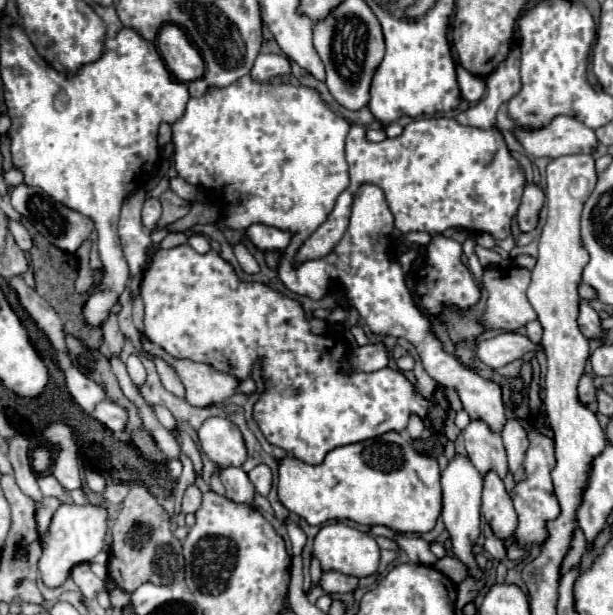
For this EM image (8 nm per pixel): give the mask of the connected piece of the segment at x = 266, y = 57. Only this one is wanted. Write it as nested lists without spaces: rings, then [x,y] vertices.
[[[260,53],[250,71],[254,81],[270,81],[272,77],[288,73],[290,73],[288,59],[284,55],[274,55],[274,53]]]

